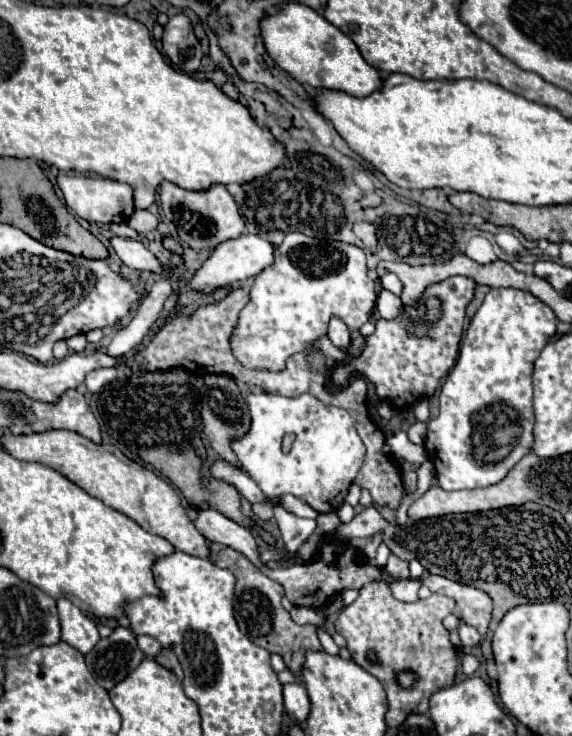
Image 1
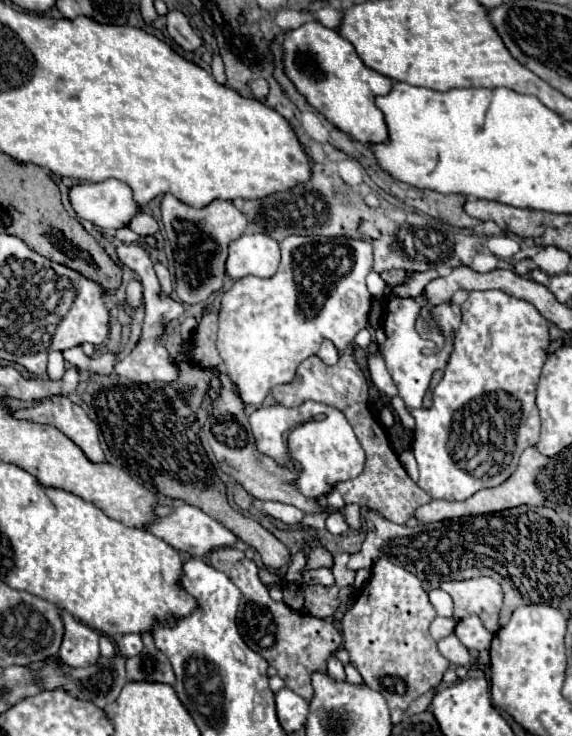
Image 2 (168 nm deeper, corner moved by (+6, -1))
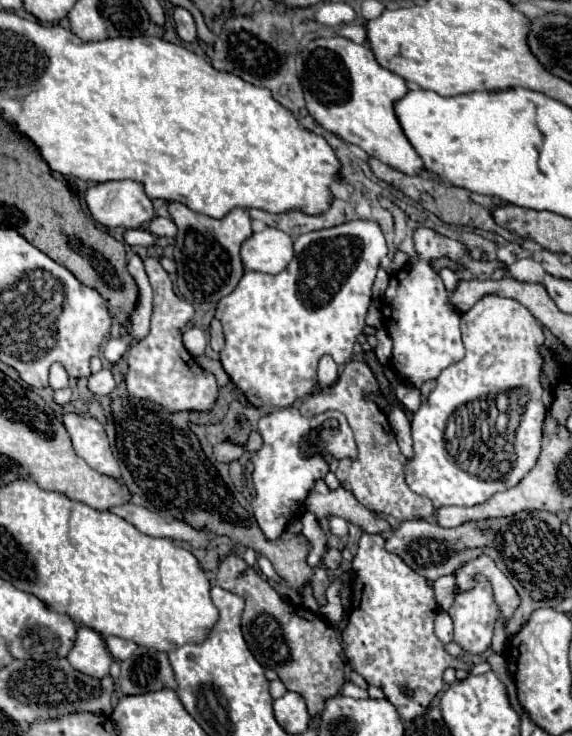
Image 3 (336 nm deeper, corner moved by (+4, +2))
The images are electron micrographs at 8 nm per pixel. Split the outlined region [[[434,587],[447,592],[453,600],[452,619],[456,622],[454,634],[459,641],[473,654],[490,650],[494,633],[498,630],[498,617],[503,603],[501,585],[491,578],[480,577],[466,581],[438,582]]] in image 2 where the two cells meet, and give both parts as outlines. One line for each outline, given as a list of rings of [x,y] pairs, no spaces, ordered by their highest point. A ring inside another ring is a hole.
[[[491,578],[435,583],[436,589],[447,592],[454,603],[455,622],[477,616],[491,634],[498,630],[498,617],[503,603],[501,585]]]
[[[471,616],[456,622],[454,634],[473,654],[490,650],[494,637],[494,634],[485,629],[483,622],[477,616]]]

